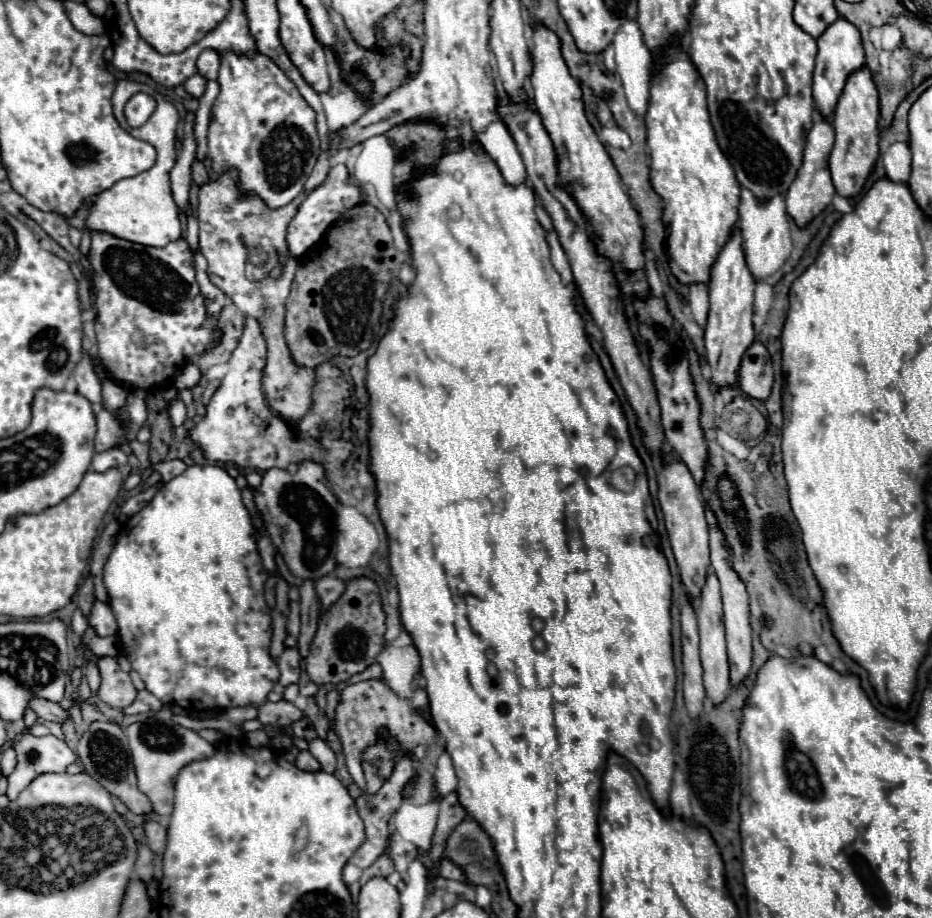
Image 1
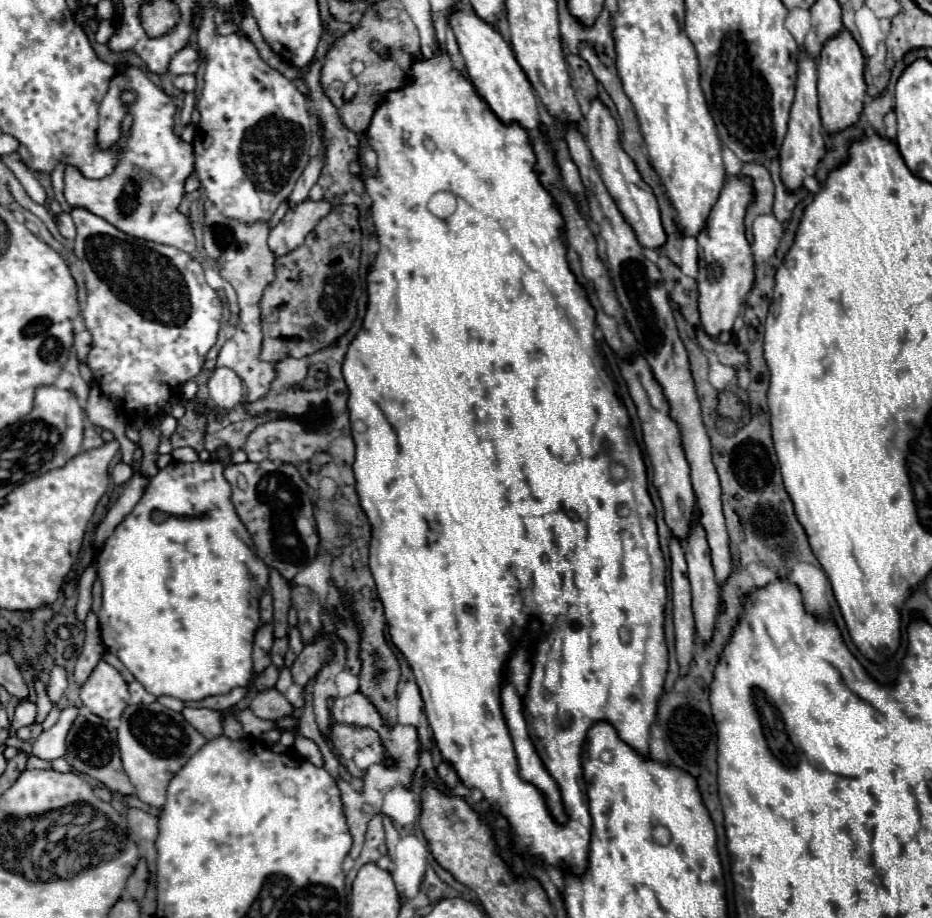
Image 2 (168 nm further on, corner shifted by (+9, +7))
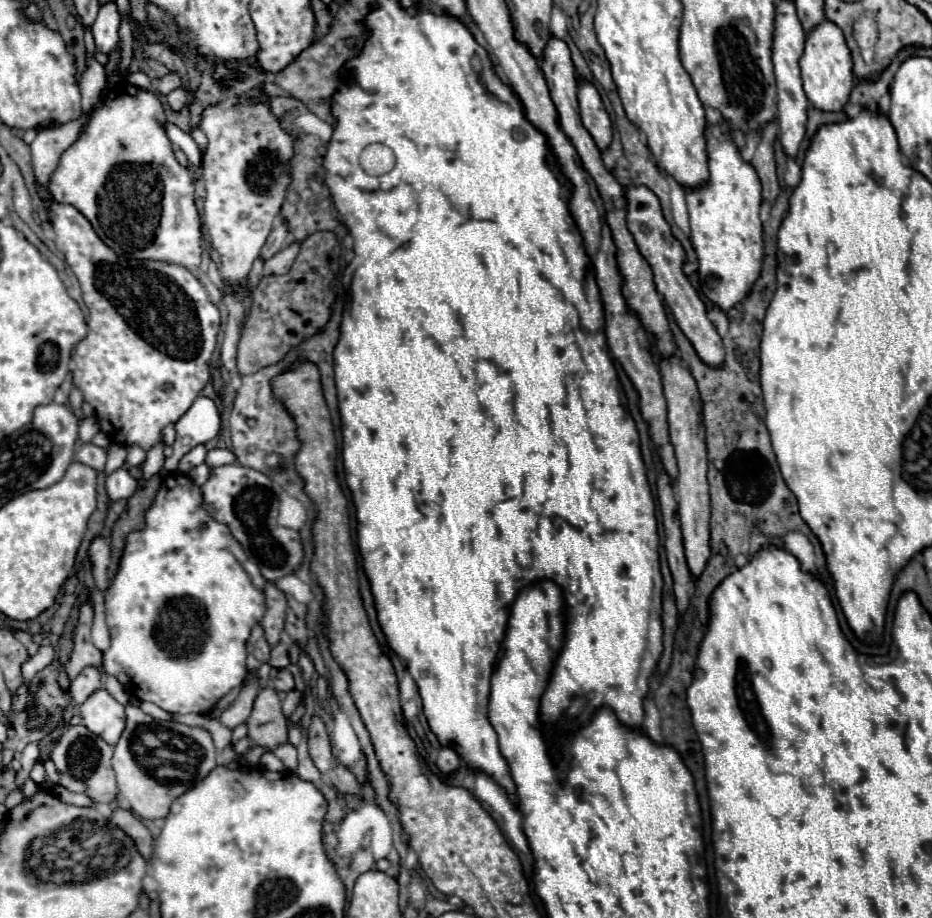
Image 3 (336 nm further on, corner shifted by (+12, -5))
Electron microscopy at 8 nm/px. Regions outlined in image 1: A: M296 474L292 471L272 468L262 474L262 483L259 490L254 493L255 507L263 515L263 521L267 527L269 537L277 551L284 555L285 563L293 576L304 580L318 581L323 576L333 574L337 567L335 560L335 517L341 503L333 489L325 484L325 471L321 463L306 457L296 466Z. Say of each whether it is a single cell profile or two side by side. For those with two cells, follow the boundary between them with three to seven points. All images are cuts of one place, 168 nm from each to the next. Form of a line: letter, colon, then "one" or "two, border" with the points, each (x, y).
A: one

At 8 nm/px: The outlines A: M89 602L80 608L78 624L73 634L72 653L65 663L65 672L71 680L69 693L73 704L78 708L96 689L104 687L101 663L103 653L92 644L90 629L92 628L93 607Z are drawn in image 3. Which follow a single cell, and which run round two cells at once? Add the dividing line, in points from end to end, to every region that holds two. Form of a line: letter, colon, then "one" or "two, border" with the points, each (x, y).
A: two, border (100, 668), (95, 665), (87, 665), (71, 680)

